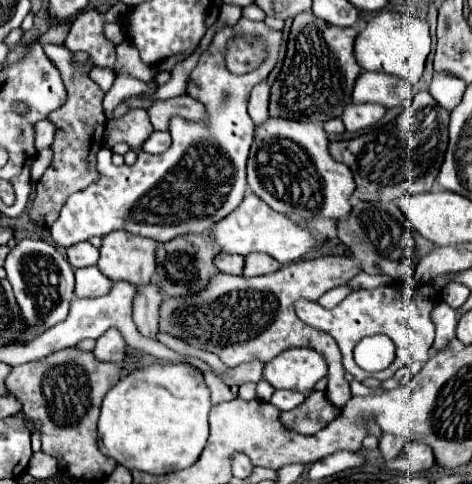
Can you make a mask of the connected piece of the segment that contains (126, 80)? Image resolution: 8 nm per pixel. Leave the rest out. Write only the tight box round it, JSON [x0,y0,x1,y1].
[103,71,155,119]

